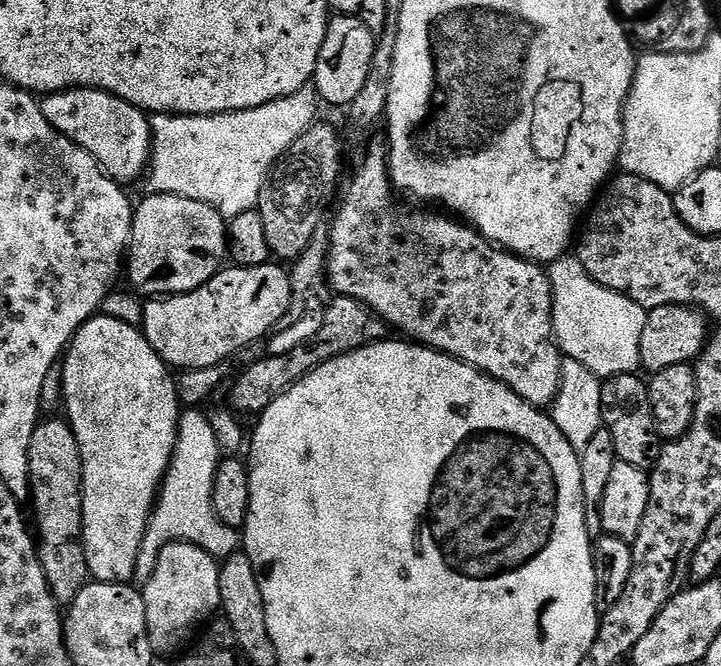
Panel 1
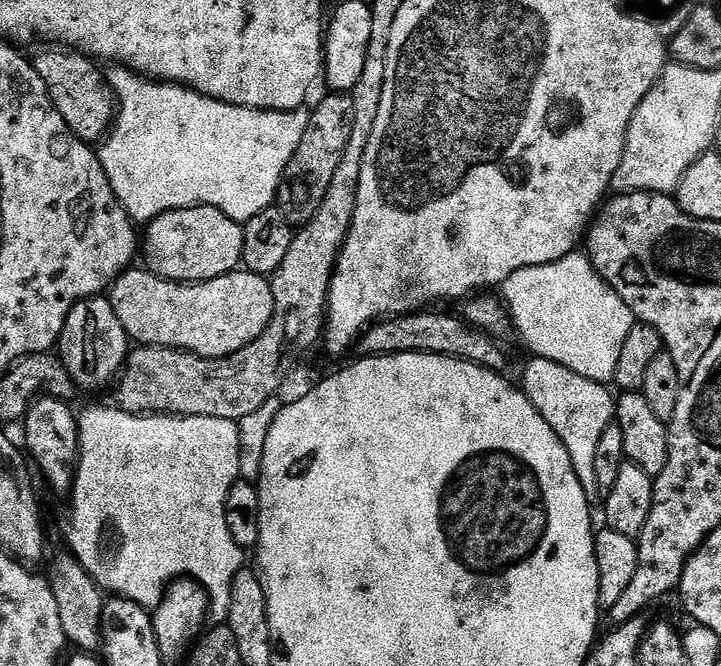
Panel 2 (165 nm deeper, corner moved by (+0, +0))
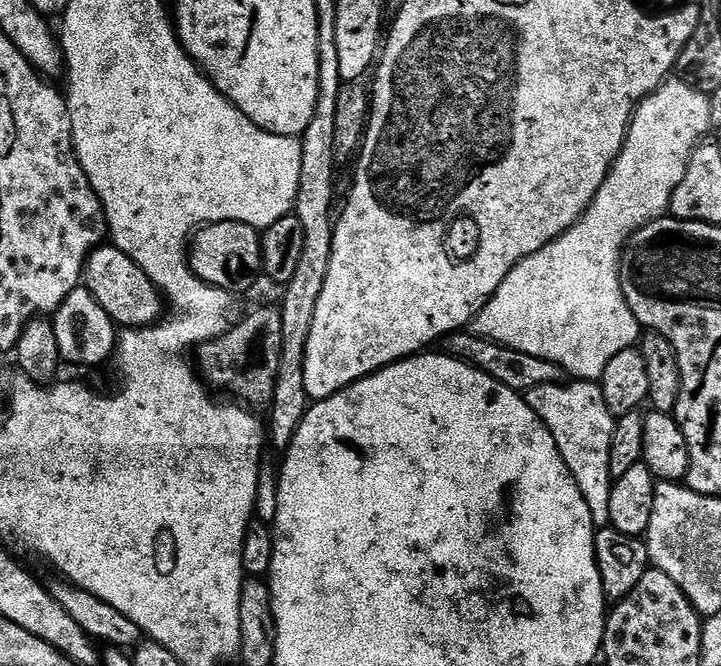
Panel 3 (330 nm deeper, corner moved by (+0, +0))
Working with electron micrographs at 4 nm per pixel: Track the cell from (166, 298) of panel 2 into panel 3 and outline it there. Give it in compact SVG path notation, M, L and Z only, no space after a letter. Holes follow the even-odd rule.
M101 246L88 255L82 284L90 290L98 306L106 310L112 323L121 329L149 328L165 315L166 304L160 289L146 278L144 271L130 257L114 246Z

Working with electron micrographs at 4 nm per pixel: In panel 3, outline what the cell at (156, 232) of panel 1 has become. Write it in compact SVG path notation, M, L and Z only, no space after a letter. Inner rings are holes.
M227 220L217 224L206 224L193 235L190 241L188 263L192 265L192 273L197 276L203 284L209 284L220 288L224 292L239 294L247 288L256 284L256 279L261 279L264 267L262 266L262 246L260 245L261 233L251 228L249 224Z

